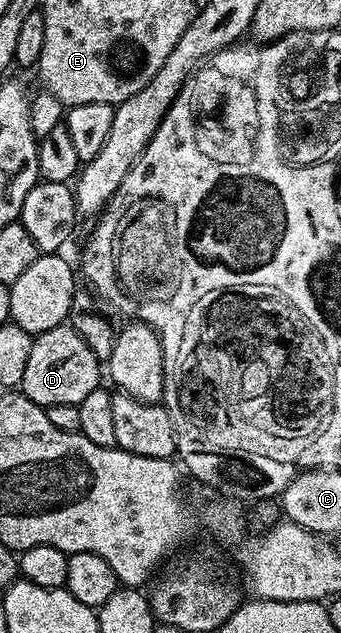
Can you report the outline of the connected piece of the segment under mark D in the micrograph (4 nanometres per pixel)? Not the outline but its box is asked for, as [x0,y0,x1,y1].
[19,324,103,407]

